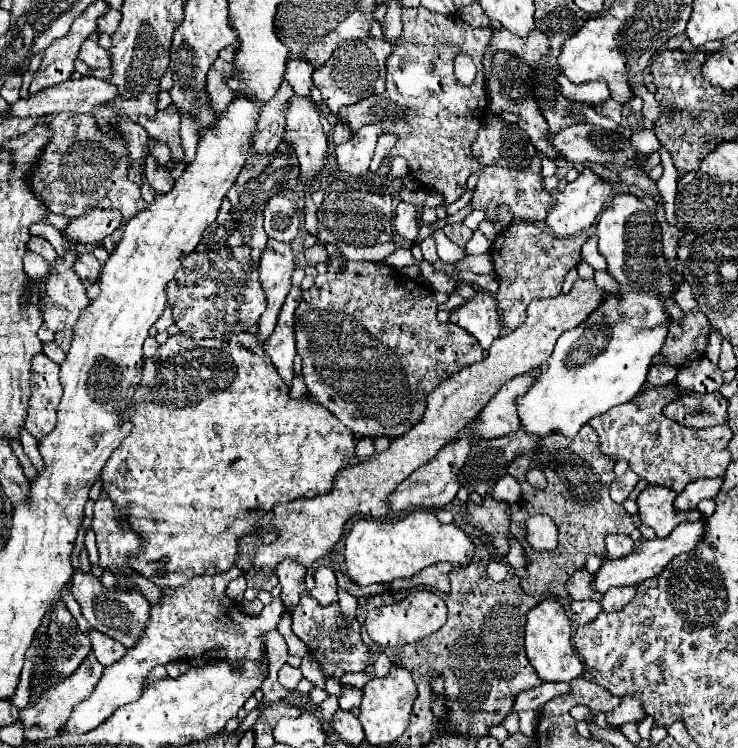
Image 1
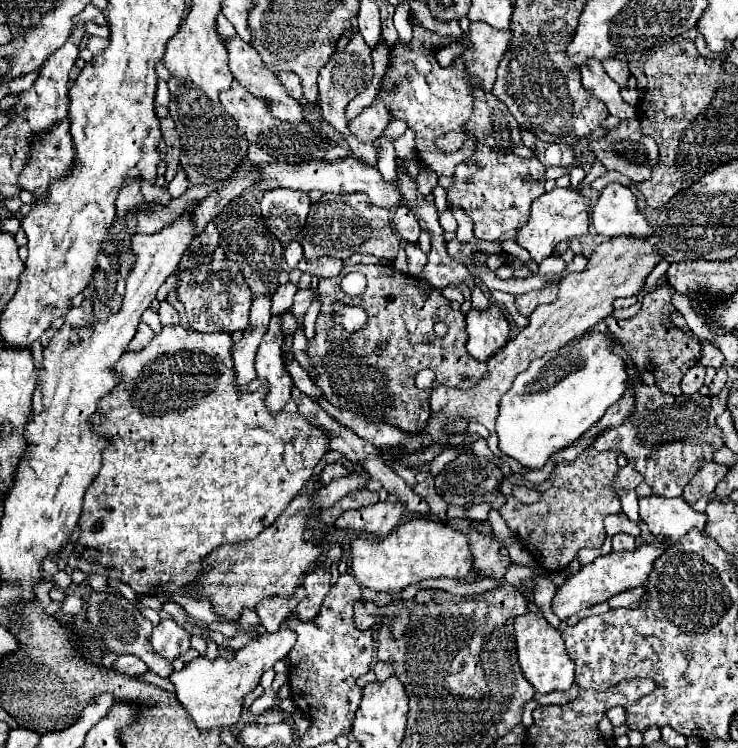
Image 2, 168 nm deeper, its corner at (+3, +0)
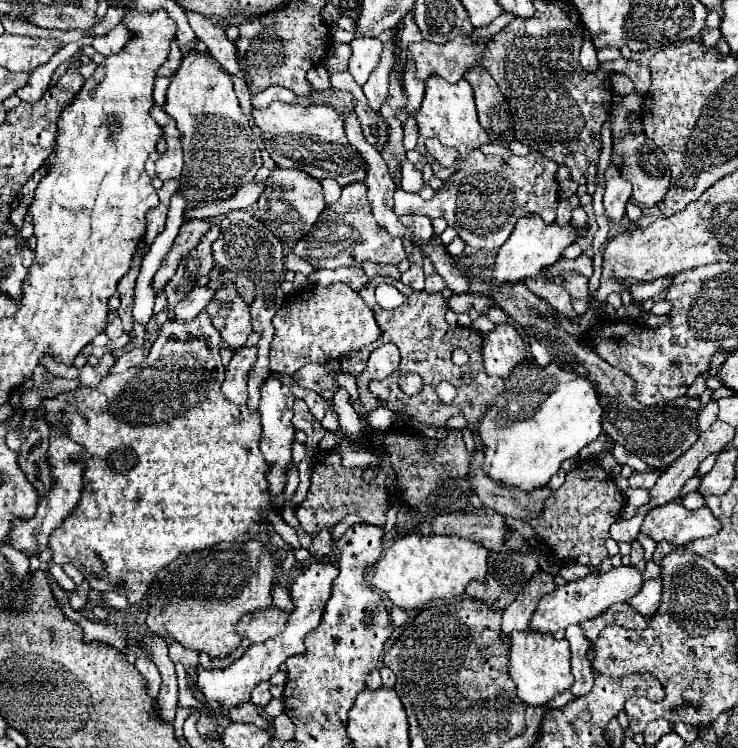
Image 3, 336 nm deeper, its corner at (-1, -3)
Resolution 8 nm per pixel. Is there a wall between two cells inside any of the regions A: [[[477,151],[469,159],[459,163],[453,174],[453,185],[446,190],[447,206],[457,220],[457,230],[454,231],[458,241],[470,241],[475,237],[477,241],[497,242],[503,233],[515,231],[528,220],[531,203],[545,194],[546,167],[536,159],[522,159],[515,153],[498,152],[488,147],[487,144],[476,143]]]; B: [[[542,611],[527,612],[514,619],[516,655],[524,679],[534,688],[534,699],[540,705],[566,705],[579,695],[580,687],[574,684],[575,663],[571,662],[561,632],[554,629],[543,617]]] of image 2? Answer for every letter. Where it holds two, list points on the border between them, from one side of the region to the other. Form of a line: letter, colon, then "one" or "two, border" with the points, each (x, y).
A: two, border (450, 208), (460, 208), (470, 218), (473, 236)
B: two, border (573, 684), (566, 690), (536, 694)

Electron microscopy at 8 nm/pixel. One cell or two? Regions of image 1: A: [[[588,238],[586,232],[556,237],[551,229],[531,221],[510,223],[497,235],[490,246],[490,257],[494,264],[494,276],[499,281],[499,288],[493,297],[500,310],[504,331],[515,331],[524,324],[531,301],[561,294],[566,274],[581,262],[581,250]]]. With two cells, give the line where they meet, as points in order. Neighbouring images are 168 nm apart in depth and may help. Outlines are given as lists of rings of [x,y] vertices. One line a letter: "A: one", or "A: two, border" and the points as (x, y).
A: one

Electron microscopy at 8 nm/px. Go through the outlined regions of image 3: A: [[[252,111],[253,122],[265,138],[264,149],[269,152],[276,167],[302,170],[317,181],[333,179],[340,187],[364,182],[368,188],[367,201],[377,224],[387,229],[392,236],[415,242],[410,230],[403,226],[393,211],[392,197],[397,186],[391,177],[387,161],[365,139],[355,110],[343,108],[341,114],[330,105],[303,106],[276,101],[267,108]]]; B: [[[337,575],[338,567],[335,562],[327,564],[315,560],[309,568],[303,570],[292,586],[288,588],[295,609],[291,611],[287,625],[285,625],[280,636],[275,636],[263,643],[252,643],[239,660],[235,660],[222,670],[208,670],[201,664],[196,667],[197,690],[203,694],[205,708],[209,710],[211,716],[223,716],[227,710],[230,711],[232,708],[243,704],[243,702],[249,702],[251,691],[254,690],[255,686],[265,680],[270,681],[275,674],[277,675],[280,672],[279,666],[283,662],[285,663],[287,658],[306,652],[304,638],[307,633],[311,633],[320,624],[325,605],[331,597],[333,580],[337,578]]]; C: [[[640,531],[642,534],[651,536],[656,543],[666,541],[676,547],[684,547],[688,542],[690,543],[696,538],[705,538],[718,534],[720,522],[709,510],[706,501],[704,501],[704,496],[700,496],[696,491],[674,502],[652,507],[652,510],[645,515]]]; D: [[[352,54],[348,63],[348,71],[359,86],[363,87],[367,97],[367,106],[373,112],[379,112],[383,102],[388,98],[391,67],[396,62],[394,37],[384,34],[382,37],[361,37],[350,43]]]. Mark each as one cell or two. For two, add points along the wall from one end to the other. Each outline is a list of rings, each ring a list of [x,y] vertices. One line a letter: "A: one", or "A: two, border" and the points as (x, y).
A: two, border (342, 114), (344, 134), (365, 162), (364, 181)
B: one
C: two, border (679, 499), (691, 509), (696, 509), (703, 504), (705, 505)
D: two, border (381, 38), (383, 46), (379, 54), (379, 60), (368, 75), (363, 86)

